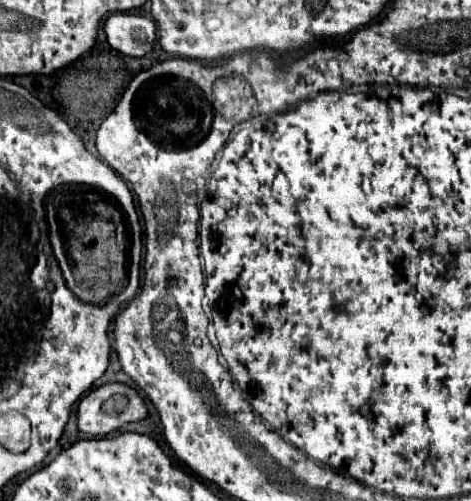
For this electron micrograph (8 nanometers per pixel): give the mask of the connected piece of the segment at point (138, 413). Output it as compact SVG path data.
M105 384L93 392L89 392L77 406L77 428L79 432L91 434L95 438L103 438L111 432L117 432L123 424L139 422L147 416L147 408L143 398L125 384Z

